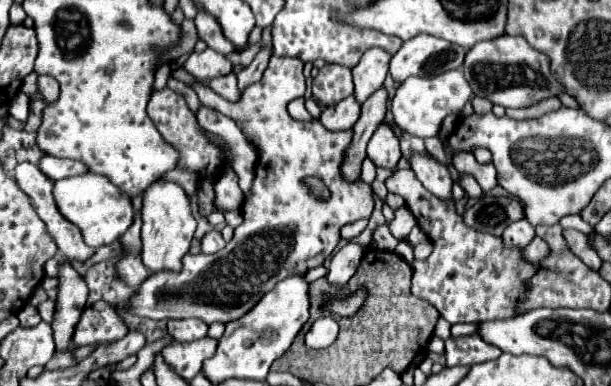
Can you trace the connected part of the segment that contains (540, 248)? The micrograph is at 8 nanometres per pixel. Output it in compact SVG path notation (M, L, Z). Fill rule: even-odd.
M535 236L527 246L523 246L523 260L537 262L537 260L545 258L547 254L549 254L549 248L547 248L547 244L539 236Z

